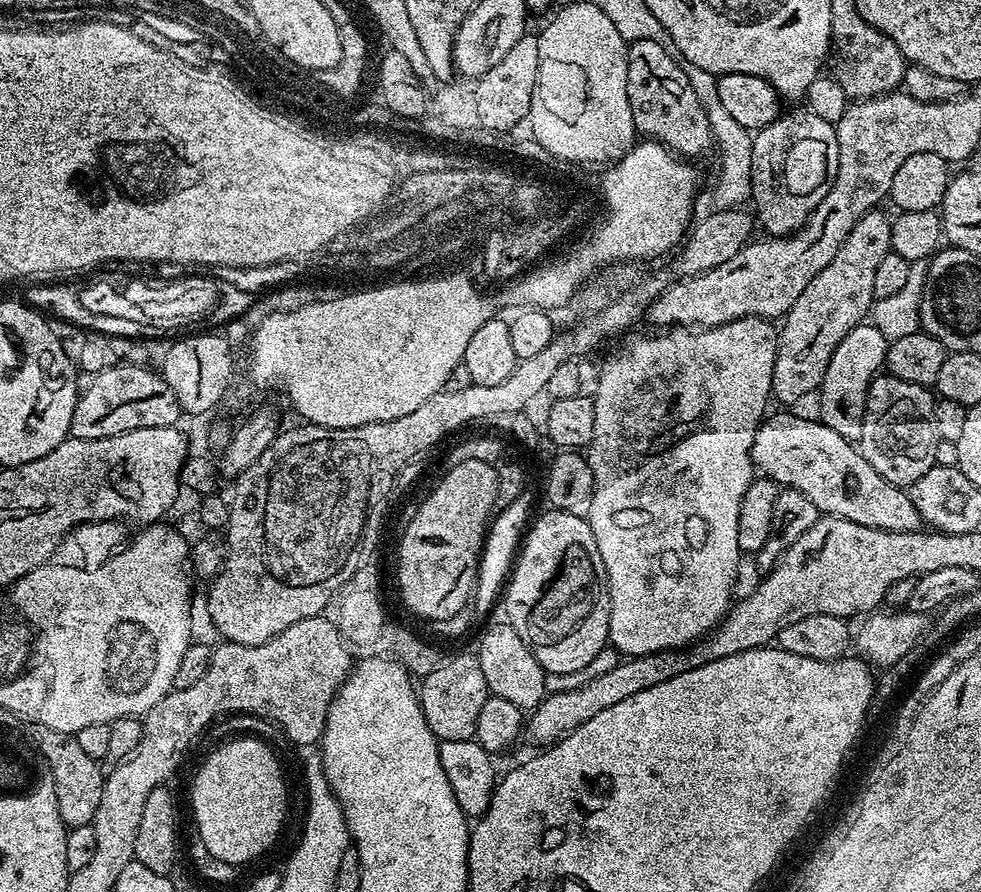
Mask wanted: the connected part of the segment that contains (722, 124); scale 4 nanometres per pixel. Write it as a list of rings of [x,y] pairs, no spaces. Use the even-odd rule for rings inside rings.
[[[683,63],[683,72],[690,82],[690,88],[697,95],[698,104],[702,106],[707,115],[708,124],[712,128],[715,138],[716,150],[720,152],[720,174],[718,184],[714,190],[713,207],[719,210],[732,210],[743,207],[752,195],[752,170],[753,170],[753,133],[742,126],[726,110],[718,95],[718,78],[712,72],[704,71],[701,67]]]

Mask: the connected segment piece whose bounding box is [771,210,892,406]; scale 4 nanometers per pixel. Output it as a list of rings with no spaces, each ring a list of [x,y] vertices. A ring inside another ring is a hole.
[[[880,210],[865,212],[860,221],[850,230],[850,234],[842,242],[842,246],[834,254],[832,261],[813,278],[806,286],[806,290],[802,290],[802,294],[798,294],[798,302],[790,306],[790,310],[782,318],[781,324],[784,325],[779,325],[778,328],[776,361],[774,362],[774,374],[771,375],[771,397],[775,401],[777,399],[784,404],[782,406],[792,406],[798,398],[820,385],[835,348],[869,315],[874,303],[872,298],[874,270],[878,270],[878,262],[886,258],[891,246],[892,220],[884,217]]]

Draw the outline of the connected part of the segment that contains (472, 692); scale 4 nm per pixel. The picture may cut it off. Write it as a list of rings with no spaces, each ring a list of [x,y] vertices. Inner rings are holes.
[[[464,652],[461,656],[448,656],[433,673],[426,674],[418,684],[420,705],[424,717],[436,739],[471,740],[478,726],[478,714],[486,706],[490,695],[486,678],[482,674],[479,655]]]

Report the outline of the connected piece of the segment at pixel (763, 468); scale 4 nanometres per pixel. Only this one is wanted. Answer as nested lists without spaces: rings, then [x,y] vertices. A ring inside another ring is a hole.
[[[786,410],[782,412],[784,413],[761,421],[756,428],[754,442],[751,444],[749,461],[760,470],[758,472],[763,477],[773,480],[781,487],[798,489],[800,493],[806,494],[821,515],[845,517],[848,521],[858,522],[859,525],[893,532],[921,531],[922,521],[911,495],[905,489],[886,482],[866,462],[863,453],[853,443],[820,422],[804,420]]]

